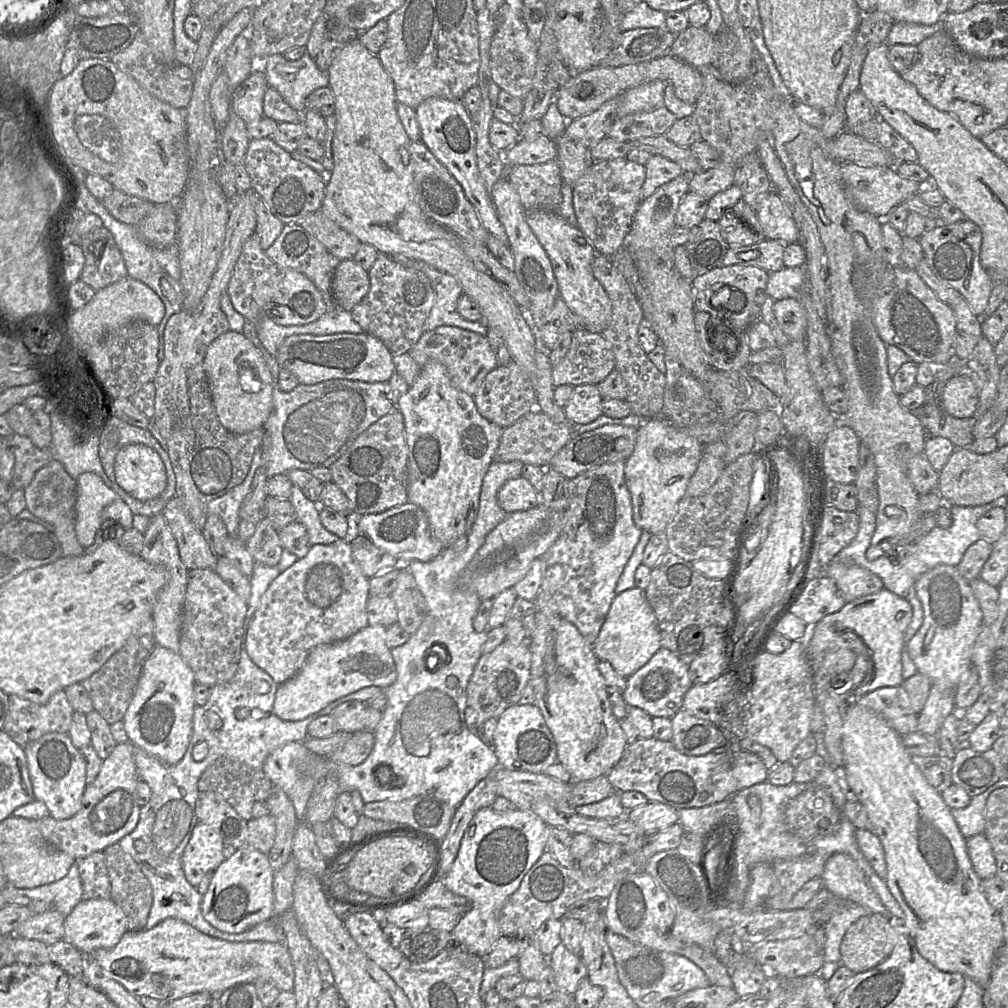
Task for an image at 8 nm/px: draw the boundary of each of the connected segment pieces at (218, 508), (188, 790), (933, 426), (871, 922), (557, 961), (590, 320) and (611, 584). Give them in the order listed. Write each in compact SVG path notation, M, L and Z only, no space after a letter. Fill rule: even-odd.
M332 379L314 385L299 384L289 392L275 387L273 391L273 410L263 426L261 446L256 450L245 480L220 498L208 504L208 515L218 515L226 525L229 535L237 536L240 524L239 510L248 495L255 473L260 466L266 469L267 478L285 475L288 471L299 469L311 471L315 468L330 468L347 450L353 440L381 417L396 409L388 398L389 386L381 382L363 382L347 379Z
M245 632L242 634L240 661L235 675L228 682L212 687L209 698L203 706L195 706L191 739L179 762L170 765L148 754L142 748L133 747L132 754L138 776L151 789L151 797L141 806L136 827L118 843L139 864L152 888L153 903L145 929L152 928L167 918L177 918L203 934L229 942L284 942L284 931L279 922L280 916L275 916L274 911L269 919L241 933L223 932L203 918L201 913L203 895L200 895L196 887L187 882L181 863L183 850L195 825L199 822L195 810L199 795L197 785L199 777L220 757L233 758L252 768L262 769L266 758L274 750L289 742L303 742L308 737L309 724L319 717L330 715L338 705L352 700L368 702L384 694L384 689L381 687L367 686L333 701L304 720L284 721L273 710L279 684L249 657L246 649L247 635L248 633ZM260 680L268 682L270 686L268 693L257 692L257 684ZM208 712L214 712L221 718L221 728L209 727Z
M952 360L934 366L935 379L926 389L926 400L917 409L910 411L916 416L928 437L943 437L950 440L956 449L967 448L974 440L973 427L977 418L955 418L942 407L942 392L946 383L962 375L965 363Z
M873 913L859 918L846 931L841 945L841 963L852 972L868 971L892 953L899 932L889 918Z
M562 943L549 956L549 967L558 988L569 994L574 994L578 984L587 978L580 956L572 954Z
M526 211L525 220L551 262L559 288L559 297L577 317L577 323L582 329L602 333L611 323L612 303L605 289L592 273L592 264L597 252L590 240L577 226L570 225L555 212Z
M625 461L605 463L568 480L568 507L563 512L563 528L559 538L541 560L542 582L536 602L543 613L556 613L572 623L593 645L606 619L616 584L637 545L642 530L633 520L631 494L626 484Z

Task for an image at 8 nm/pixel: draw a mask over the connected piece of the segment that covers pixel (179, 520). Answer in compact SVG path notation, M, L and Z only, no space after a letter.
M177 497L166 504L162 515L177 542L180 558L186 568L210 569L216 567L217 556L205 540L202 530L189 518Z

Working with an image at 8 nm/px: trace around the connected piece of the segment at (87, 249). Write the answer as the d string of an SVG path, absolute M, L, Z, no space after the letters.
M105 227L89 232L80 246L85 257L80 280L95 291L129 276L121 251Z

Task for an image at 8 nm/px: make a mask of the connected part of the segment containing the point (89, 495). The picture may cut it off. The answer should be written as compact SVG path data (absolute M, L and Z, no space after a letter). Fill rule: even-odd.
M92 472L82 473L77 479L77 501L75 515L75 533L79 544L84 548L92 546L94 541L102 534L112 533L111 530L116 526L117 529L127 530L132 527L133 513L124 503L122 498L113 490L108 488L102 479Z

